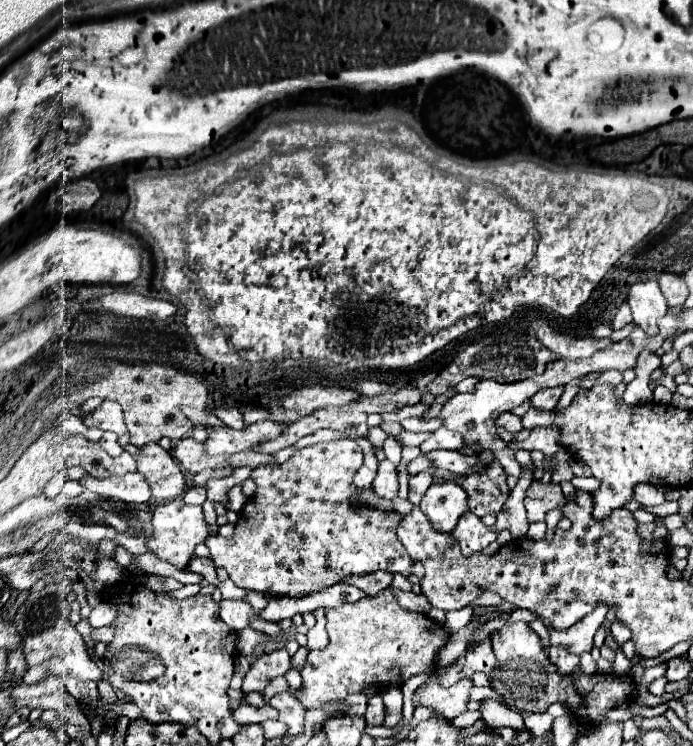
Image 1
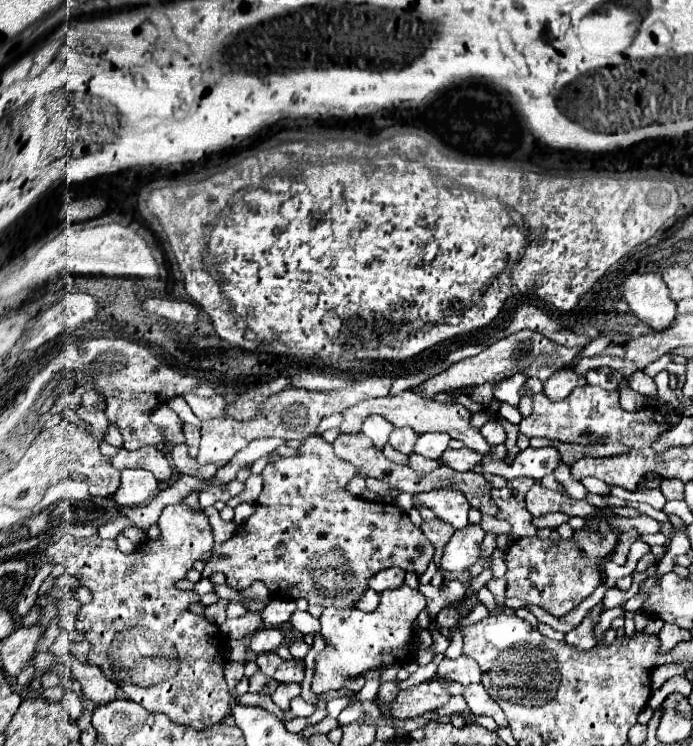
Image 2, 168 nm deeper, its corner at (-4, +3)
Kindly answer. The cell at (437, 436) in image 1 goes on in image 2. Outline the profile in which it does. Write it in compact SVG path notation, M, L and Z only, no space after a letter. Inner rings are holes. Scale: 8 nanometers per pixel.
M426 433L426 435L418 437L412 451L420 453L428 459L438 459L446 451L448 441L450 441L450 437L446 433Z

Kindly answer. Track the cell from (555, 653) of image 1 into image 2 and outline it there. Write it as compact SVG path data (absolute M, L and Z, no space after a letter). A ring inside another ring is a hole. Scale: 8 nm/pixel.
M598 603L596 607L592 607L588 611L588 615L582 619L582 623L578 627L574 627L570 633L566 633L566 643L578 649L592 649L592 645L596 645L596 637L594 637L594 627L600 621L600 615L604 611L604 605Z

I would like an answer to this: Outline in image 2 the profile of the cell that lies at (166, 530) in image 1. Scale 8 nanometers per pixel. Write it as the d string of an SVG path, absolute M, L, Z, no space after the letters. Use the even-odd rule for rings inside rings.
M182 503L164 507L158 525L162 531L160 539L144 541L128 555L116 549L114 539L76 539L72 575L92 593L92 601L76 613L76 629L84 631L90 643L88 663L98 665L110 681L116 681L130 701L136 701L148 713L164 713L176 725L206 729L220 723L230 711L230 691L224 681L226 655L218 648L223 636L218 635L216 625L188 611L188 605L196 603L198 595L194 591L178 591L174 583L186 576L196 560L207 562L212 557L213 533L202 511L192 513Z

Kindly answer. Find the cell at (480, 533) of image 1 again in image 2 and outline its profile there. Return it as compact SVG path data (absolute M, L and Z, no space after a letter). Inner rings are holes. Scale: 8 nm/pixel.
M468 525L464 529L454 531L454 535L444 547L438 569L448 573L462 573L470 569L480 555L480 545L484 535L486 533L482 531L480 525Z

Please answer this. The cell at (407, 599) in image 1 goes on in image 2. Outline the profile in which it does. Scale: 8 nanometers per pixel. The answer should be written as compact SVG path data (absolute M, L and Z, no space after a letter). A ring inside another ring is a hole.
M452 579L452 581L448 581L448 585L442 585L442 587L420 585L418 589L420 589L422 595L426 597L426 609L428 609L430 613L438 613L438 611L444 609L448 603L464 597L464 593L466 593L464 583L458 581L458 579Z

